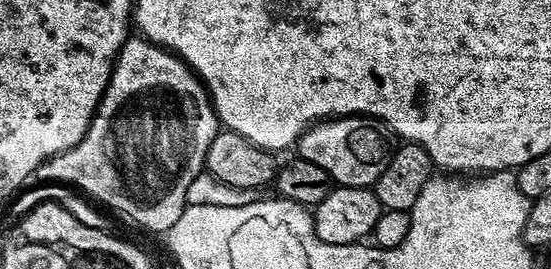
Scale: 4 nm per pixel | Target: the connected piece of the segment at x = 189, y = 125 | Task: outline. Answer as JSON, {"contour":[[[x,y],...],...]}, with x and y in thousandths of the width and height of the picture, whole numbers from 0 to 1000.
{"contour":[[[238,130],[220,175],[172,439],[162,457],[147,532],[78,602],[67,621],[64,658],[138,688],[169,743],[240,807],[256,848],[296,874],[314,844],[314,829],[321,829],[321,814],[328,814],[341,766],[343,680],[370,639],[379,546],[399,487],[383,357],[361,283],[319,197],[294,182],[258,130]]]}

